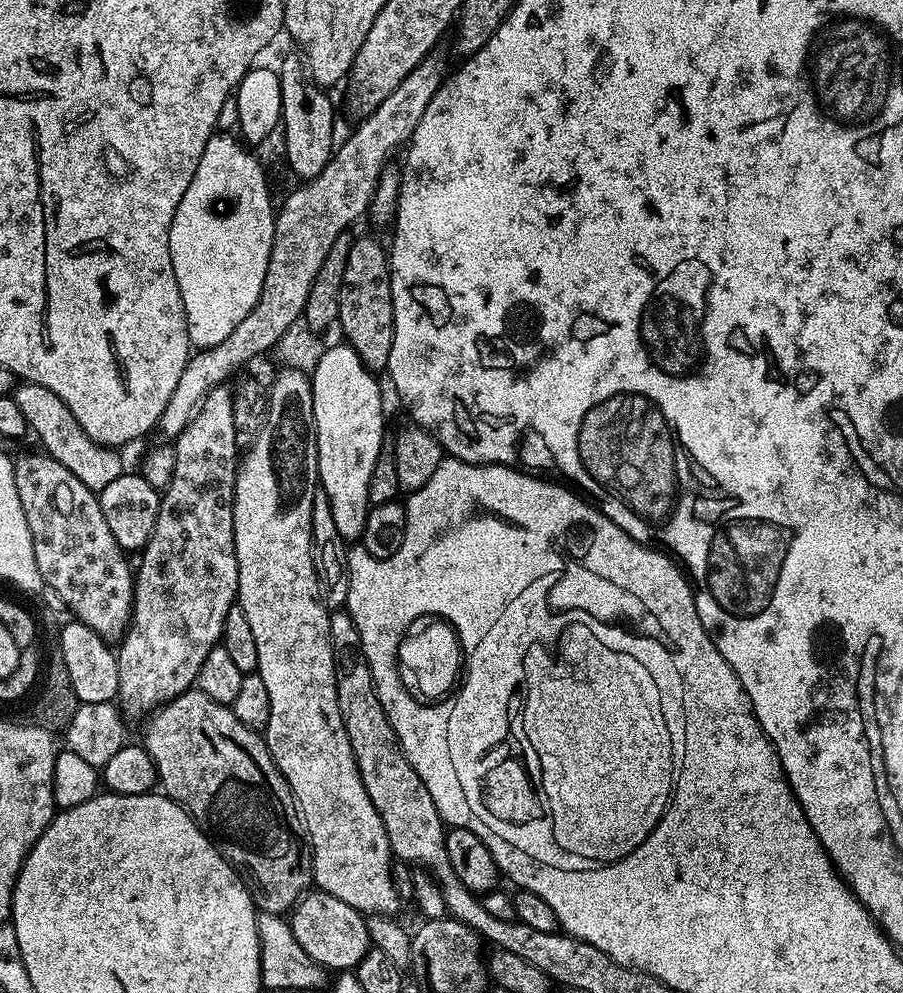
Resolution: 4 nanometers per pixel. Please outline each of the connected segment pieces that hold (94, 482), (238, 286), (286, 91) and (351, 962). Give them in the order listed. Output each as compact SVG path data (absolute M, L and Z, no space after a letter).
M21 383L15 387L12 394L13 399L18 403L19 409L22 410L23 417L28 422L29 429L38 436L41 444L44 446L43 451L65 466L84 486L95 493L99 493L102 489L114 482L114 479L124 474L125 468L120 457L115 456L113 449L105 448L98 445L86 434L78 424L78 420L74 418L74 414L70 413L68 404L62 402L53 391L46 390L40 384Z
M235 135L210 137L170 226L174 278L178 278L188 319L188 338L196 350L230 338L234 326L252 312L262 294L276 212L264 168L247 150Z
M288 56L281 64L278 64L280 73L280 85L282 86L282 133L284 132L284 152L288 155L288 164L296 176L301 176L301 181L307 182L320 176L333 157L334 145L332 146L332 100L327 91L320 85L313 83L308 69L301 57Z
M312 890L300 897L290 913L290 927L302 950L306 950L312 960L328 970L355 969L370 947L367 919L357 908L323 890Z

